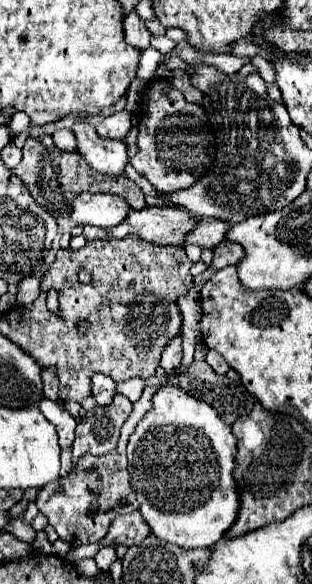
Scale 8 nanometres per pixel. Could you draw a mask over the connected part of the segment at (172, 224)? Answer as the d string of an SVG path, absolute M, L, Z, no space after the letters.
M144 206L142 210L130 210L128 218L124 218L118 226L110 230L102 230L98 226L86 226L84 236L88 240L102 240L102 238L124 238L128 234L136 234L154 244L176 244L182 246L184 238L190 230L196 228L196 222L190 218L188 212L176 208L158 208L158 206Z

